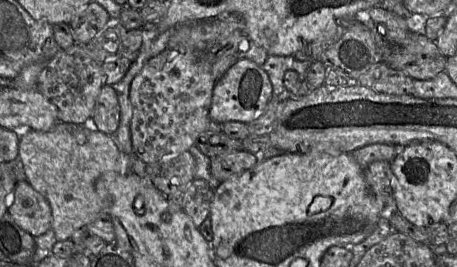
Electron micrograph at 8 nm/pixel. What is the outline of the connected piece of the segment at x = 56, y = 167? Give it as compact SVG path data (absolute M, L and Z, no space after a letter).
M60 122L49 131L25 130L19 135L18 159L22 162L26 180L42 194L51 208L51 228L57 241L71 239L74 233L84 228L103 212L103 203L95 190L95 182L102 174L119 172L119 149L113 136L101 132L89 124Z

